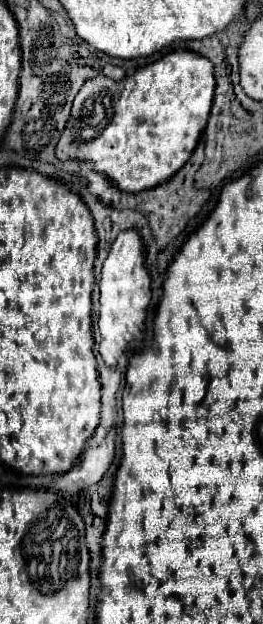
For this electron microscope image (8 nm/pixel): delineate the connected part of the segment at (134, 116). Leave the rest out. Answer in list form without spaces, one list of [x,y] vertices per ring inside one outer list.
[[[180,50],[180,52],[168,52],[166,56],[162,56],[160,60],[148,64],[148,66],[142,66],[138,68],[132,76],[120,80],[120,82],[114,82],[106,76],[94,76],[90,80],[84,82],[84,86],[80,88],[80,92],[76,94],[74,98],[74,104],[72,104],[72,112],[70,112],[70,118],[60,134],[60,140],[56,144],[56,158],[58,160],[84,160],[84,162],[90,162],[92,164],[92,170],[98,172],[98,174],[104,174],[106,178],[110,178],[114,184],[118,184],[118,188],[122,192],[142,192],[146,188],[154,188],[154,186],[160,186],[164,182],[168,182],[186,162],[188,158],[192,156],[196,144],[198,144],[198,138],[202,134],[202,130],[206,128],[206,122],[208,122],[208,114],[210,114],[210,106],[212,106],[212,96],[214,96],[214,66],[208,58],[200,56],[200,54],[194,54],[194,52],[188,52],[188,50]]]

